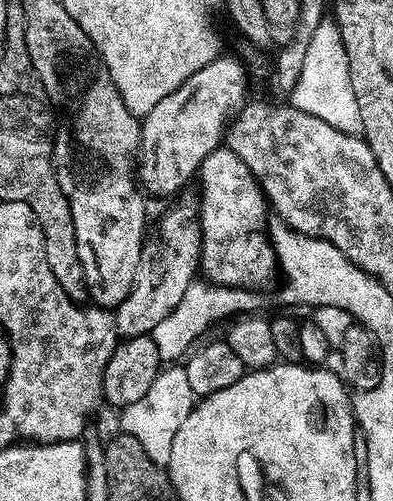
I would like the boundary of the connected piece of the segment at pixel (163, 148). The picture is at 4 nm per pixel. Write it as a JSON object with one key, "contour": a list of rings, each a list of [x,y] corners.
{"contour":[[[219,55],[216,60],[200,67],[200,71],[196,71],[196,75],[192,75],[179,89],[172,91],[172,95],[164,95],[164,99],[160,99],[160,103],[156,103],[156,107],[146,114],[141,122],[140,185],[147,194],[170,198],[178,195],[173,193],[180,192],[193,177],[195,180],[204,159],[208,159],[212,150],[223,144],[232,114],[244,104],[242,84],[248,78],[248,69],[239,58],[238,61],[234,57]]]}

